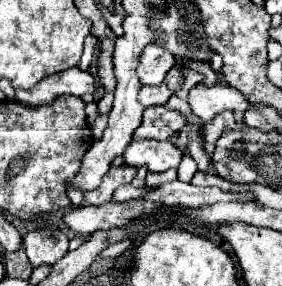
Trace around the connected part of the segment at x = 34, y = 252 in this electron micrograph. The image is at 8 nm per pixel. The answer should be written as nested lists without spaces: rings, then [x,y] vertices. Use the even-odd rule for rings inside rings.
[[[31,230],[23,236],[23,250],[33,268],[41,264],[55,264],[67,254],[69,238],[61,230]]]

